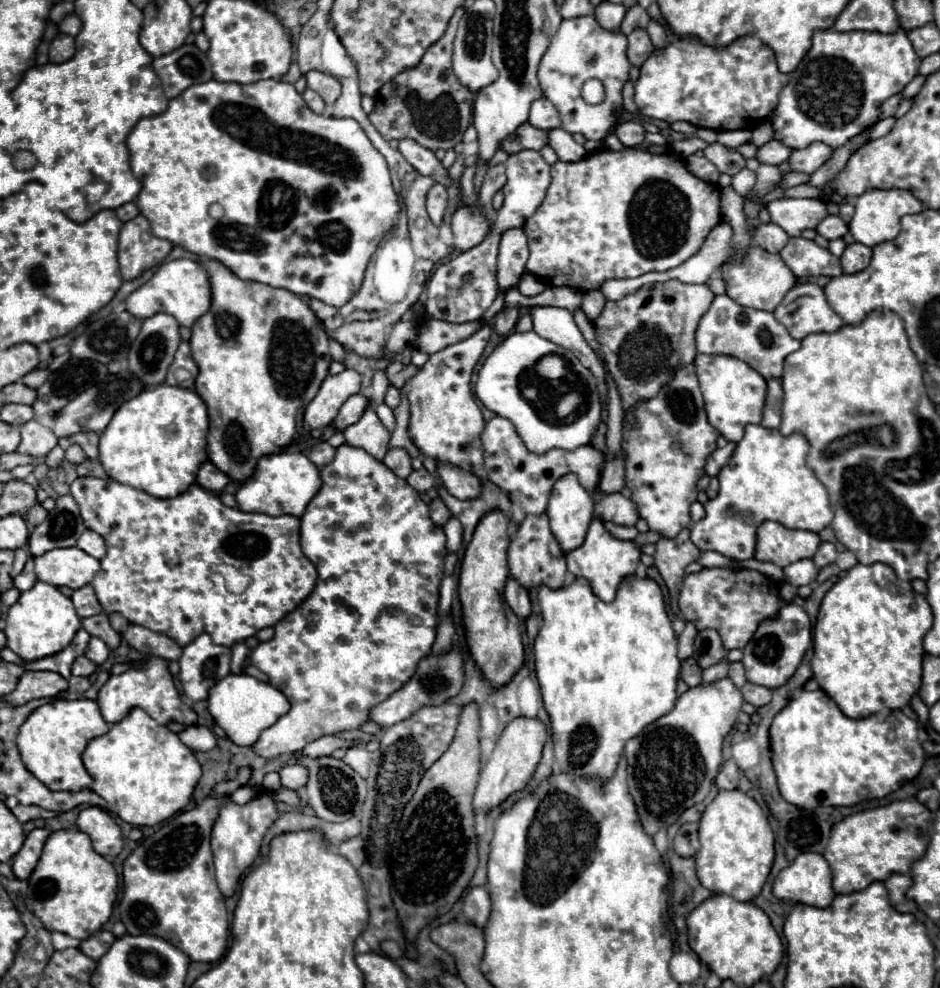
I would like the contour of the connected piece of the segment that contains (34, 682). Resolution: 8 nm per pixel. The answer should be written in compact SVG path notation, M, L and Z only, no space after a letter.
M26 671L20 681L18 687L8 693L4 697L6 703L10 703L12 707L16 705L24 705L32 699L40 699L40 697L56 697L58 693L68 689L68 681L52 671Z

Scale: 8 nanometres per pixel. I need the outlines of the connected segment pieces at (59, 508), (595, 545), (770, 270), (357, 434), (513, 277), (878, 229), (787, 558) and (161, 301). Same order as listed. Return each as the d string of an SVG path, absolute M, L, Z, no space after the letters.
M62 495L56 499L56 507L48 513L46 521L32 531L28 545L32 555L38 557L56 547L74 547L84 531L86 525L78 503L72 499L72 495Z
M592 519L586 541L582 547L570 551L566 555L568 561L568 571L576 577L576 575L584 575L584 579L588 579L588 583L592 583L592 591L596 591L596 595L600 595L600 599L604 599L604 603L610 603L612 599L616 599L616 587L628 577L636 573L638 561L640 561L640 549L632 543L632 541L620 541L614 539L606 529L604 523L600 519Z
M752 245L748 249L748 255L744 257L742 265L734 265L734 263L724 263L720 267L722 277L728 285L728 295L744 305L744 307L752 307L752 309L764 309L764 311L774 311L780 305L780 299L784 299L784 295L796 285L796 277L792 275L792 271L784 265L784 261L780 259L780 255L772 255L756 245Z
M372 407L366 409L366 413L360 417L358 423L344 429L344 437L346 437L348 445L364 449L378 461L382 461L390 449L390 445L388 445L390 433L380 423L380 419Z
M508 229L502 235L500 251L498 251L498 273L496 283L500 293L516 287L520 277L526 271L528 261L528 243L524 229Z
M872 189L862 193L856 199L856 213L850 221L850 233L854 237L854 241L864 243L868 247L874 247L878 243L884 241L892 241L898 237L900 233L900 219L908 213L920 213L924 209L924 205L910 193L910 191L902 191L902 189Z
M764 521L758 527L756 555L758 561L770 561L778 567L788 567L794 561L812 557L820 545L820 537L812 531L786 529L780 523Z
M176 259L176 261L162 263L160 269L154 273L154 277L148 283L144 283L140 289L136 289L124 303L126 309L138 319L148 319L164 311L168 315L174 315L174 319L182 327L192 327L192 323L200 319L204 311L208 311L210 301L212 301L212 291L210 291L208 275L201 263L192 259Z

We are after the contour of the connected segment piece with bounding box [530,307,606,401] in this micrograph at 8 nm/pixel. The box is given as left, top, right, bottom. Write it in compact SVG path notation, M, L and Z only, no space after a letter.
M530 307L530 315L534 321L534 331L540 337L570 349L582 361L582 365L588 367L596 375L598 389L600 389L600 395L604 401L604 395L606 395L604 367L602 367L600 359L596 357L596 353L592 351L592 347L582 337L572 313L566 309L560 309L560 307Z

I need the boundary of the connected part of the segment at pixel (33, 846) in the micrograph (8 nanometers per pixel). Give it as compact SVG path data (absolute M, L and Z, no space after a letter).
M34 829L34 831L30 831L30 835L26 837L22 849L16 853L16 859L12 859L12 869L14 869L14 875L18 879L28 879L32 875L48 835L50 835L48 829Z

